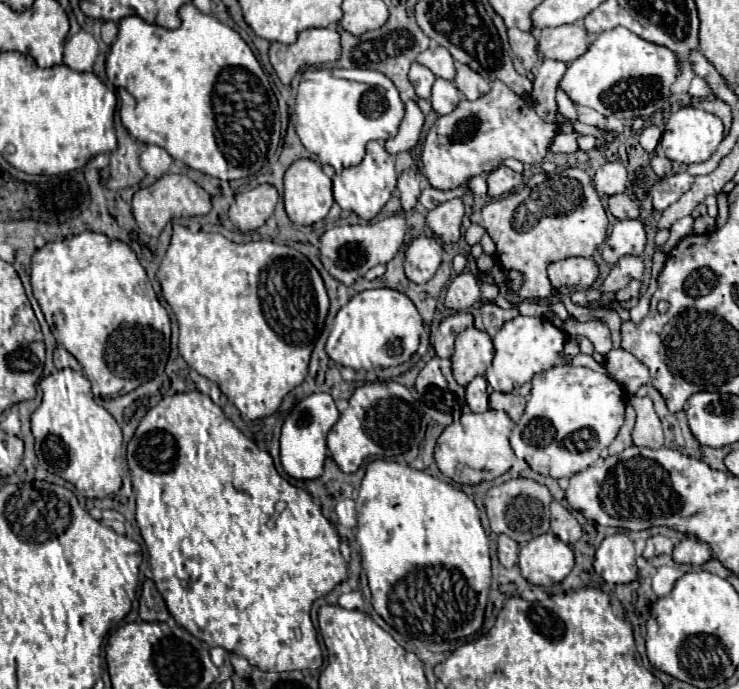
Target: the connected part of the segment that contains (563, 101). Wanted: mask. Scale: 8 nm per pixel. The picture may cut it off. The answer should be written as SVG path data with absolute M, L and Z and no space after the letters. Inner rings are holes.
M559 87L556 92L556 102L558 104L558 112L567 120L572 123L578 120L578 115L572 101Z

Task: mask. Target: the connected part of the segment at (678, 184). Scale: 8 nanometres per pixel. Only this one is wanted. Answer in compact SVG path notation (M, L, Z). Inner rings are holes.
M677 173L677 175L671 175L671 177L659 179L651 187L653 209L655 211L667 209L671 203L675 203L691 187L691 183L693 183L693 177L689 173Z

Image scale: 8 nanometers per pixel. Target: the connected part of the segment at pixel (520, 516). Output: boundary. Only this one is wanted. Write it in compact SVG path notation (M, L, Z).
M511 479L491 487L485 497L485 509L493 533L505 533L519 545L529 543L533 537L549 531L549 503L553 501L549 489L533 479Z

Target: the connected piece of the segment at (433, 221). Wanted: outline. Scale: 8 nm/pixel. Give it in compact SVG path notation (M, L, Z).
M451 199L427 213L427 225L443 243L457 243L461 237L461 219L463 219L463 201Z

